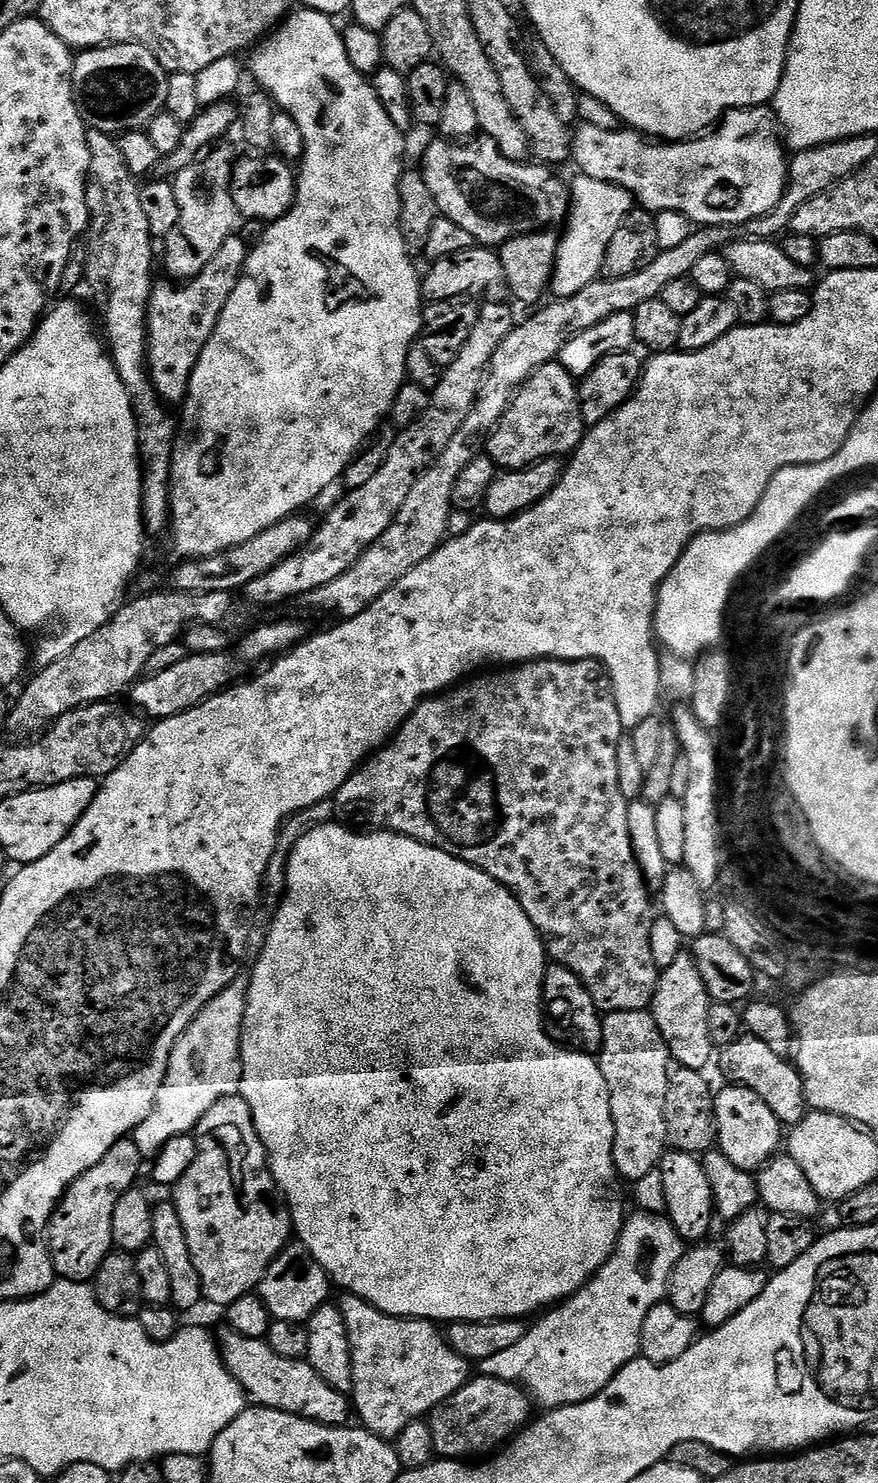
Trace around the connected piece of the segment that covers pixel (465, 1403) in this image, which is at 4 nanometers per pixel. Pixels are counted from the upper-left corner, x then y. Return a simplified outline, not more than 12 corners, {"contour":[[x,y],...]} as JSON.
{"contour":[[469,1379],[430,1414],[437,1457],[468,1462],[529,1423],[518,1384]]}

